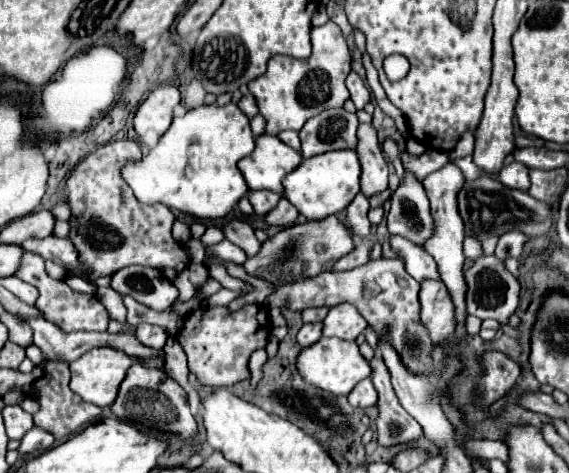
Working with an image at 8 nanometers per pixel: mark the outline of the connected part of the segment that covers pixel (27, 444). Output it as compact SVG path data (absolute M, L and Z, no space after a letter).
M32 428L30 432L24 434L24 438L20 440L20 446L18 446L18 452L22 456L32 456L32 454L42 454L46 452L50 446L54 444L54 438L52 434L46 434L38 428Z

